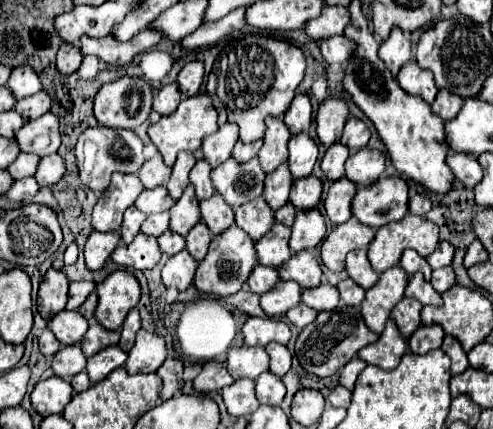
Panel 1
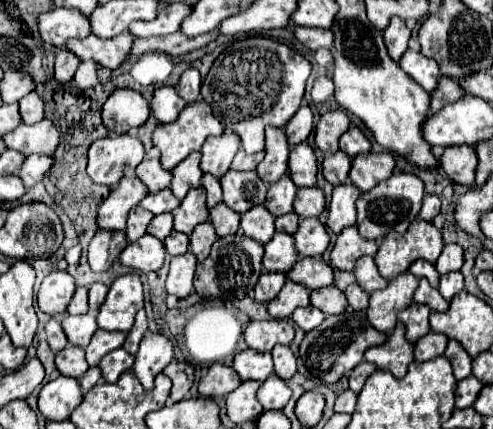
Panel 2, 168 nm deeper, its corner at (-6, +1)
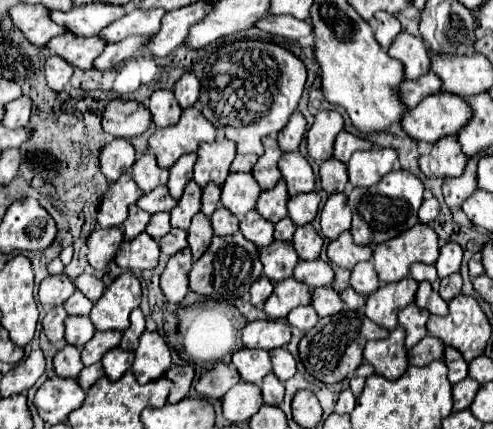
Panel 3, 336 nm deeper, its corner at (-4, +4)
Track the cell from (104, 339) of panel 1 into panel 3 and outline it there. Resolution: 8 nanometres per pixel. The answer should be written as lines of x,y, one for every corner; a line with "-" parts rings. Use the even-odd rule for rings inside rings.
118,330
96,332
92,336
92,340
88,340
88,344
84,344
84,348
82,348
84,366
96,364
108,350
112,350
120,344
120,338
122,338
122,332
118,332

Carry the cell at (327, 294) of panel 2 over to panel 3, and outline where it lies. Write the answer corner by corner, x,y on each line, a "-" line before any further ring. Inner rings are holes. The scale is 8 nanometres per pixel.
322,286
312,290
312,306
318,312
318,316
334,316
342,310
344,302
340,300
340,294
332,286

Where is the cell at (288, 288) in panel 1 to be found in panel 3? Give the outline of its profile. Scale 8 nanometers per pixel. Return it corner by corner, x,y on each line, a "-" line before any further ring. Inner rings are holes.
288,278
274,284
274,292
266,300
264,310
270,318
278,320
278,318
286,318
292,308
304,304
310,304
310,288
298,282
296,278

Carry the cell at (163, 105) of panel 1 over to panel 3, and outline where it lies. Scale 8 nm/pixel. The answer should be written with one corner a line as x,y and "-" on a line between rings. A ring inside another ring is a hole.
156,90
150,96
148,110
152,112
152,122
158,128
166,128
166,126
174,124
176,118
180,118
180,114
182,114
182,108
172,90

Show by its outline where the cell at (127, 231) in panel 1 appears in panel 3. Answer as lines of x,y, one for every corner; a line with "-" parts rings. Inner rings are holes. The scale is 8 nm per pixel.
132,204
132,208
128,208
128,218
122,224
122,228
124,228
124,240
132,240
138,234
142,234
144,228
146,228
146,224
148,224
148,220
150,220
150,214
144,212
142,208
138,208
136,204

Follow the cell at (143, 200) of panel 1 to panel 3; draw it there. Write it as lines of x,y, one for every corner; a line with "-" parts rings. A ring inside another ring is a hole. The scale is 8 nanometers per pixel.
160,186
160,188
154,188
152,192
144,194
136,204
142,210
146,210
146,212
156,214
156,212
168,212
168,210
172,210
176,206
176,200
170,196
166,186

